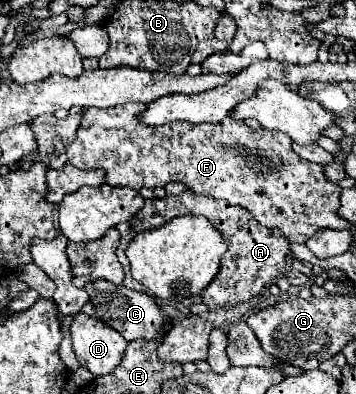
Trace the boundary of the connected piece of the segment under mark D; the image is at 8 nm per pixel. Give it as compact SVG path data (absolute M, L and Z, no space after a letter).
M76 315L70 325L72 349L82 367L86 367L94 377L108 375L122 361L126 351L126 339L108 327L106 323Z

